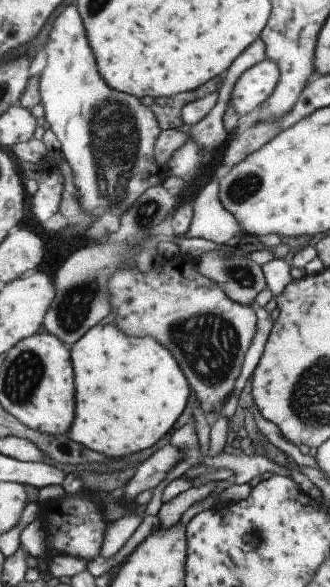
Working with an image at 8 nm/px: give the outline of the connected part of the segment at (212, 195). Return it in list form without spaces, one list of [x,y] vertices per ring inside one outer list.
[[[211,176],[192,202],[192,217],[183,238],[204,238],[227,246],[242,236],[242,228],[234,216],[222,208],[218,180],[217,176]]]

